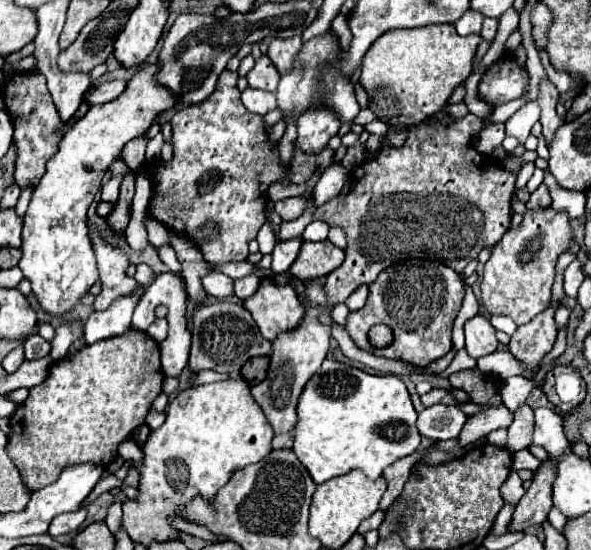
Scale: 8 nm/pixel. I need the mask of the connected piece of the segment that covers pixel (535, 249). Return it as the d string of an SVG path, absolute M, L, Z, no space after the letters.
M552 207L526 211L524 221L516 229L508 229L494 245L482 275L482 303L490 315L508 315L516 325L532 321L550 303L554 267L562 253L570 249L572 227L566 211Z

